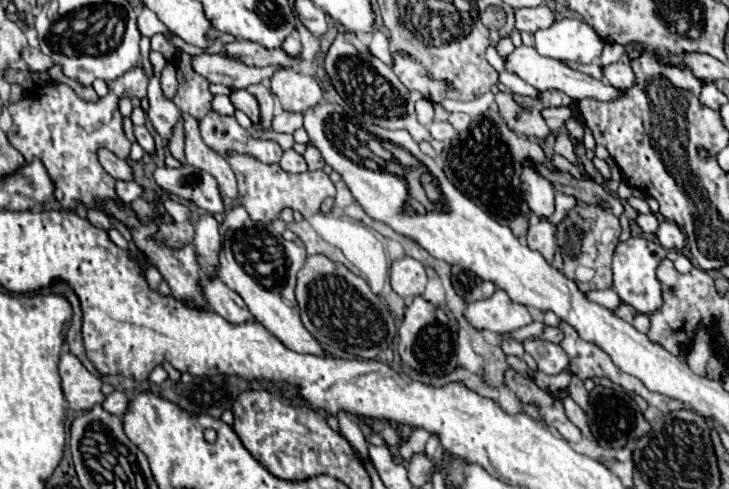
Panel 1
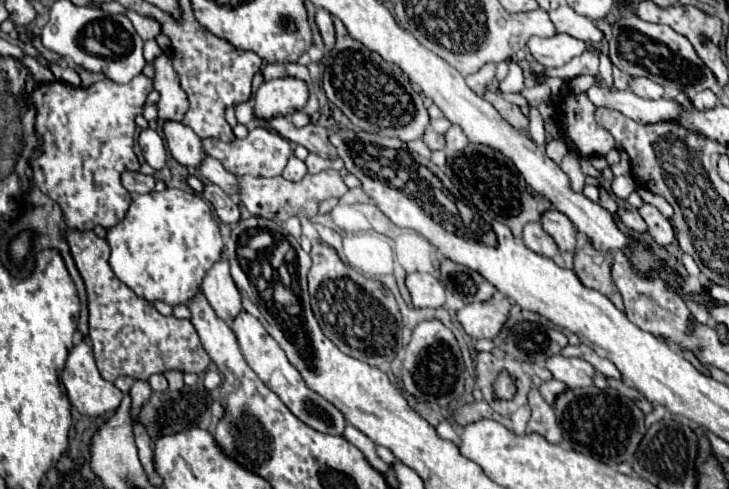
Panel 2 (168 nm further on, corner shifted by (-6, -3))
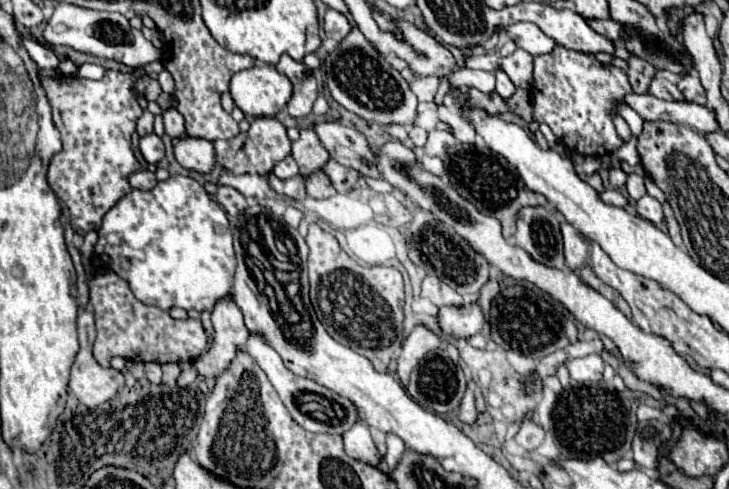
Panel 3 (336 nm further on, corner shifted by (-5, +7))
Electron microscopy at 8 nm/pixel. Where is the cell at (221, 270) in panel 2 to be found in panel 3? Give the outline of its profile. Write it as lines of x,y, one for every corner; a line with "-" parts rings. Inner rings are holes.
234,293
220,297
212,311
214,323
214,341
208,353
196,359
198,373
204,377
218,377
228,363
236,357
238,349
244,349
248,339
248,329
244,325
244,317
240,307
234,301

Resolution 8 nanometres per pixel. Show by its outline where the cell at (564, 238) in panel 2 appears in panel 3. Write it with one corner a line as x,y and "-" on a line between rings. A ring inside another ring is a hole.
566,221
560,223
560,229
562,229
562,237
564,237
566,265
570,269
582,267
586,263
586,259
588,259
588,239
582,237
582,233
578,233
578,229
574,229

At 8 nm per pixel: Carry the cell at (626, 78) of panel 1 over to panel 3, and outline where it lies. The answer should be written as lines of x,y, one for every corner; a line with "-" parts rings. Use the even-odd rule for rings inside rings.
656,75
652,81
650,81
650,89
648,93
654,93
654,97
660,97
660,99
682,99
682,93
678,91
678,87
674,83
670,83
668,79
664,79
662,75

